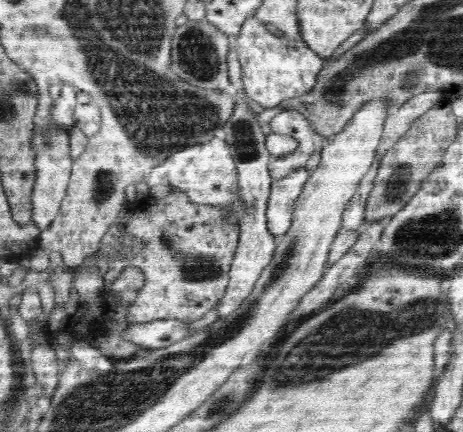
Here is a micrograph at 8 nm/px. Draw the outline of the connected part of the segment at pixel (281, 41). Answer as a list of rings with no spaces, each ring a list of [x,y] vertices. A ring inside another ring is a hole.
[[[255,16],[244,20],[240,32],[233,38],[232,48],[237,52],[241,64],[246,95],[263,106],[279,104],[312,90],[326,59],[310,50],[302,39],[276,37]]]

